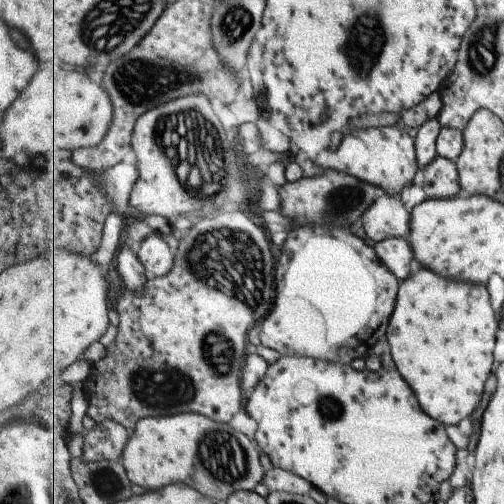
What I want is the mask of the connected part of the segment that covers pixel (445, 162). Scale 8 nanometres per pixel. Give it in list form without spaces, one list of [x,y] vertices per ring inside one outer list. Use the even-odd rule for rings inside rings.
[[[438,155],[421,171],[427,198],[448,199],[462,195],[458,164],[455,161]]]

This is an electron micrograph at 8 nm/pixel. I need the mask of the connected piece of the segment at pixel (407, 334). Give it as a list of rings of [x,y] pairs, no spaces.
[[[425,267],[409,275],[400,284],[395,316],[390,318],[387,340],[391,342],[395,368],[414,388],[422,409],[444,425],[458,425],[463,418],[471,416],[483,400],[483,390],[489,374],[493,372],[493,350],[497,344],[497,314],[493,310],[489,290],[483,284],[457,281],[439,276]]]

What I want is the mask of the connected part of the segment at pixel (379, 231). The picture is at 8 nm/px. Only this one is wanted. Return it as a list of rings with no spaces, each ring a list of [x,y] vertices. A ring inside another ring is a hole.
[[[384,194],[362,216],[365,239],[373,244],[391,237],[409,238],[411,212],[405,208],[399,195]]]

